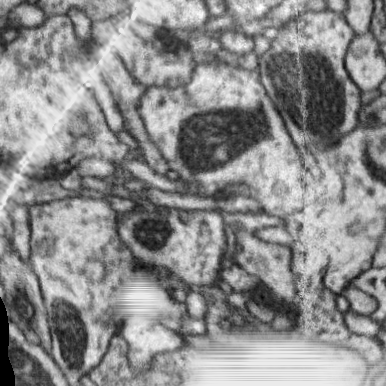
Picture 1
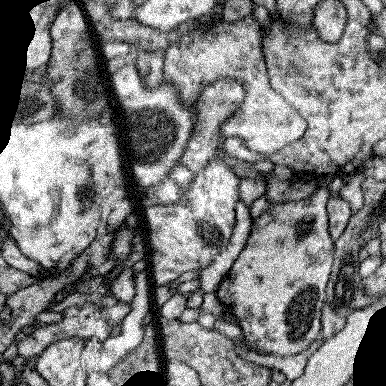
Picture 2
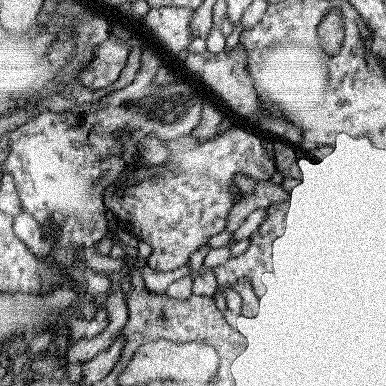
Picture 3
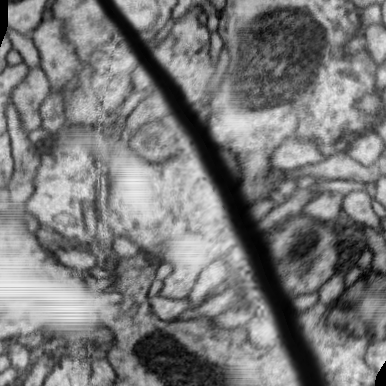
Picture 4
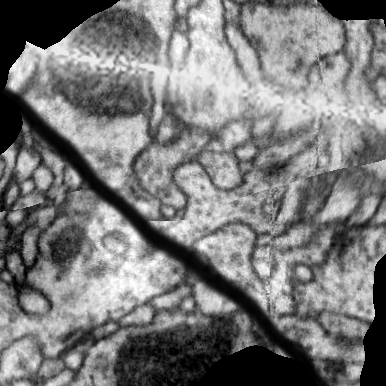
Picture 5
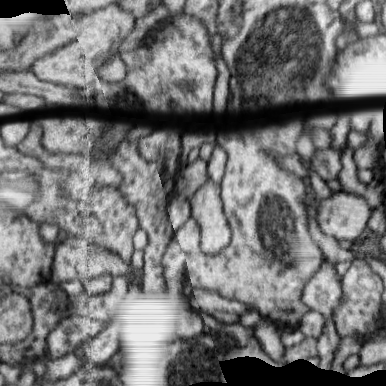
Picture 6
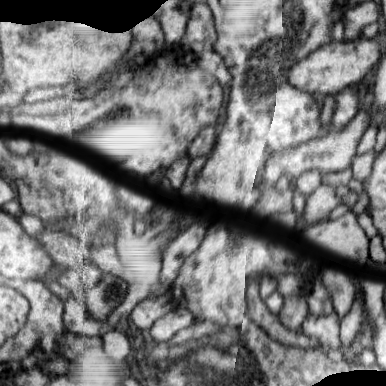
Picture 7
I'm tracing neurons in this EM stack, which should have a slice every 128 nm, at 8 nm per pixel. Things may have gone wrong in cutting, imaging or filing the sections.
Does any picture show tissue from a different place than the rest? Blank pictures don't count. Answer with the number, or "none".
none

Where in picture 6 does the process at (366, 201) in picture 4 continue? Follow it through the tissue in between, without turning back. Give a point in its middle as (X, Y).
(366, 157)

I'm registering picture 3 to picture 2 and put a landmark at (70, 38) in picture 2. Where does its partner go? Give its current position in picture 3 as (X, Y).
(59, 21)

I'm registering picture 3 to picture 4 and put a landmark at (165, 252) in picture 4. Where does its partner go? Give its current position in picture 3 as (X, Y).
(141, 226)

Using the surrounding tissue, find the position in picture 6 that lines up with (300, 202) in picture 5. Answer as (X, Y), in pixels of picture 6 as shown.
(61, 183)

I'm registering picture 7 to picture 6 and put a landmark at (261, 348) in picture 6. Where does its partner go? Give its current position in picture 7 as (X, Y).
(274, 337)

